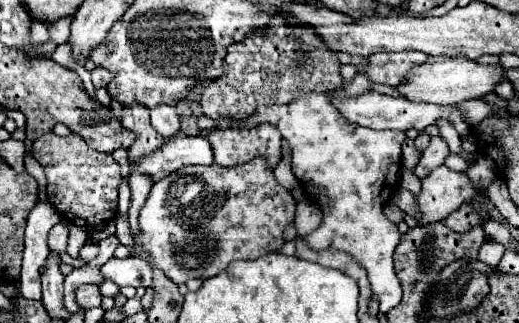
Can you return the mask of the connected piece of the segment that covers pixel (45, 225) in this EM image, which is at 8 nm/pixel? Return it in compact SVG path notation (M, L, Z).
M38 201L28 215L20 277L20 295L26 299L40 299L40 267L50 253L46 245L46 235L56 223L60 223L60 219L62 215L44 201Z

